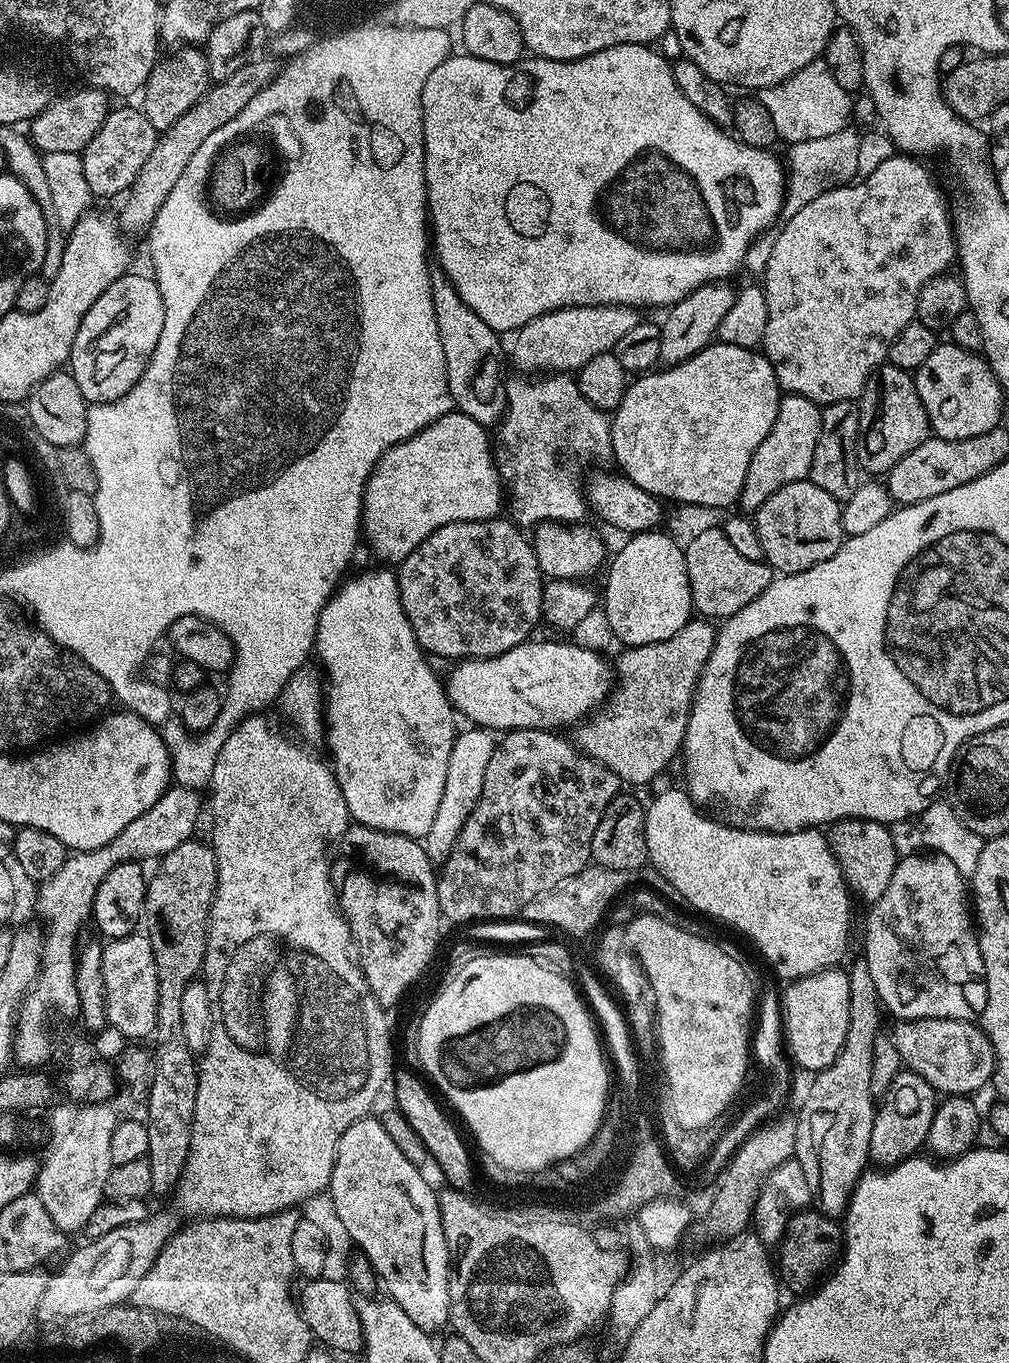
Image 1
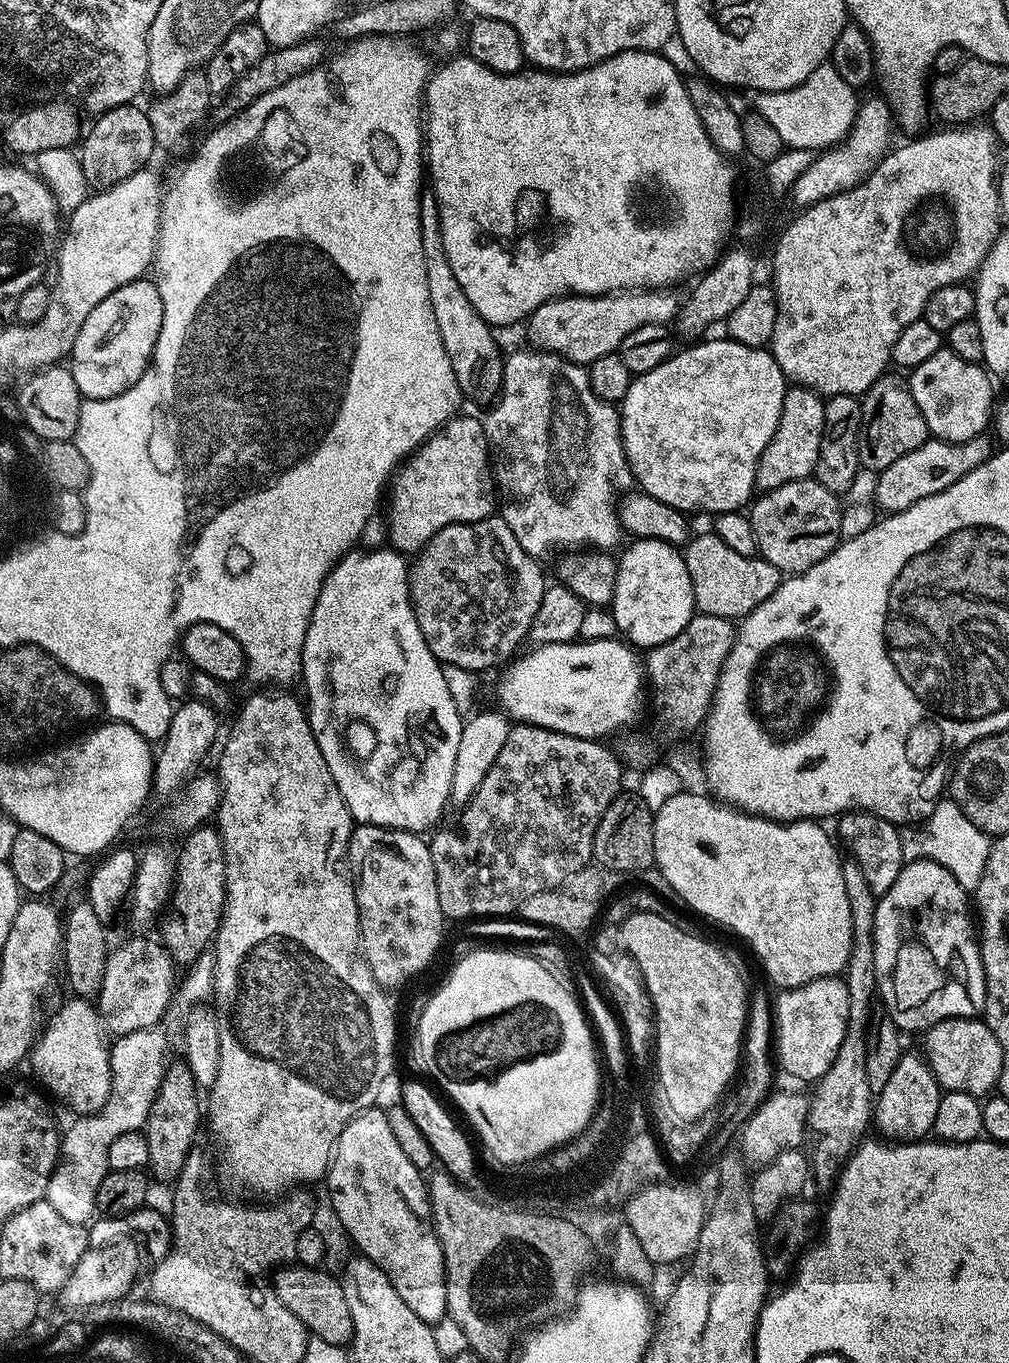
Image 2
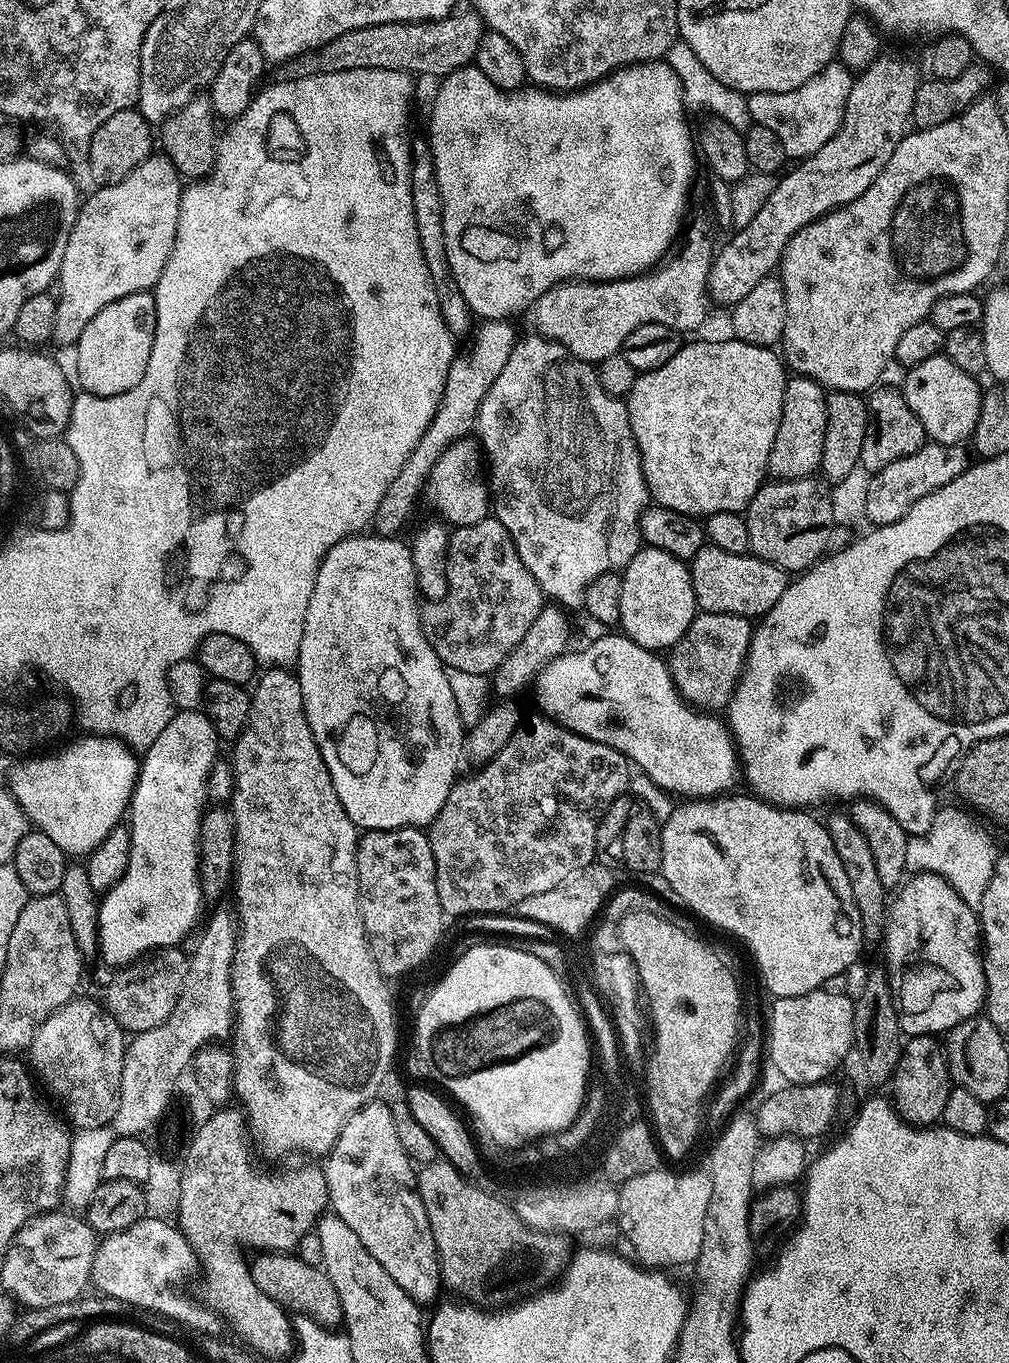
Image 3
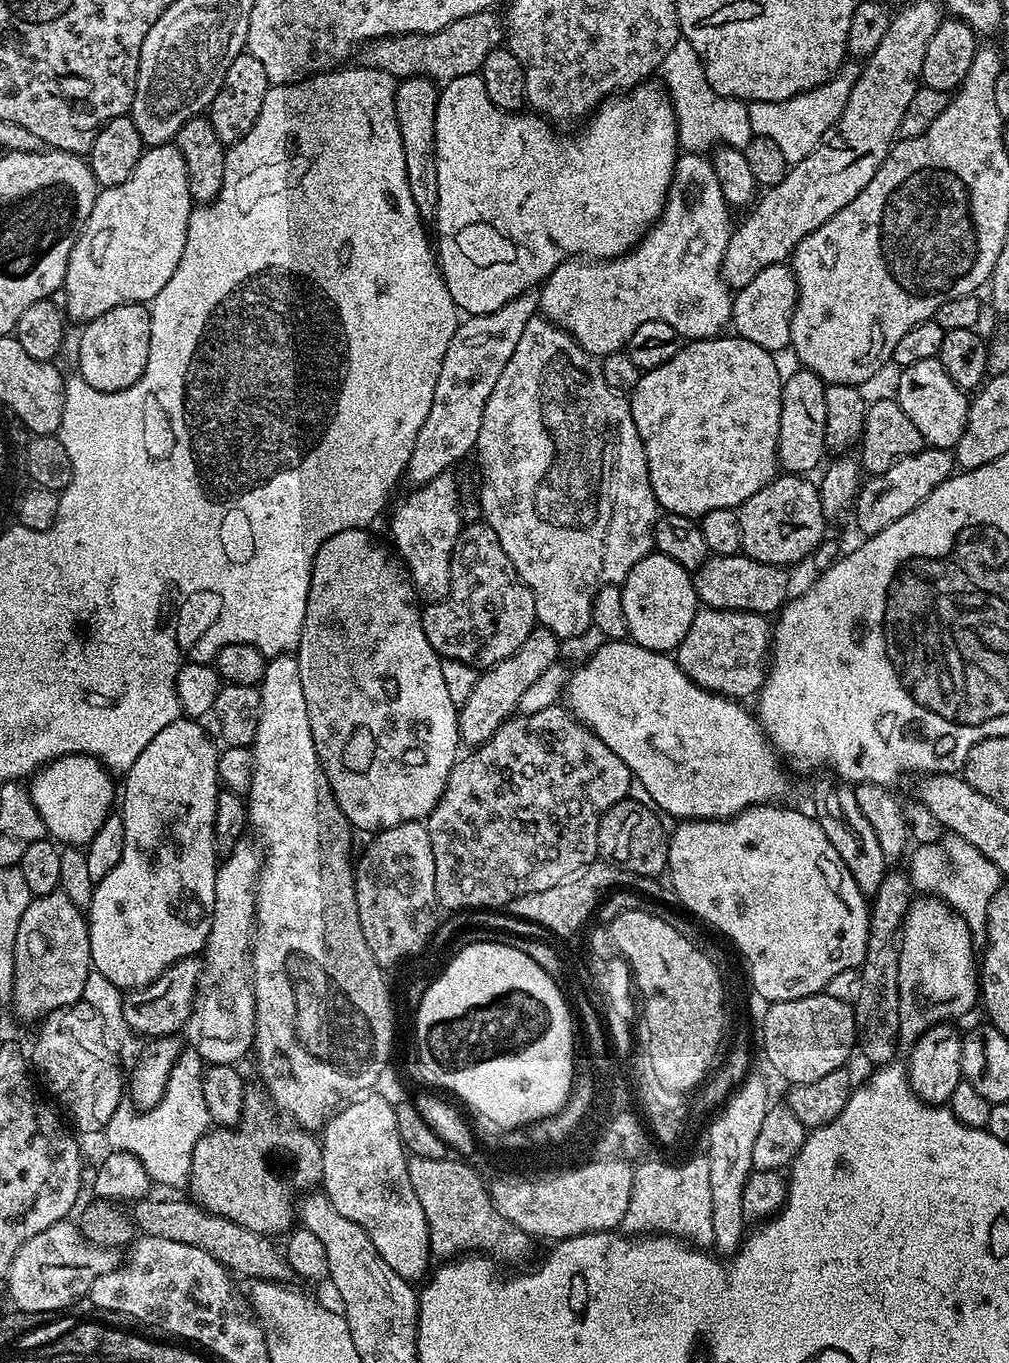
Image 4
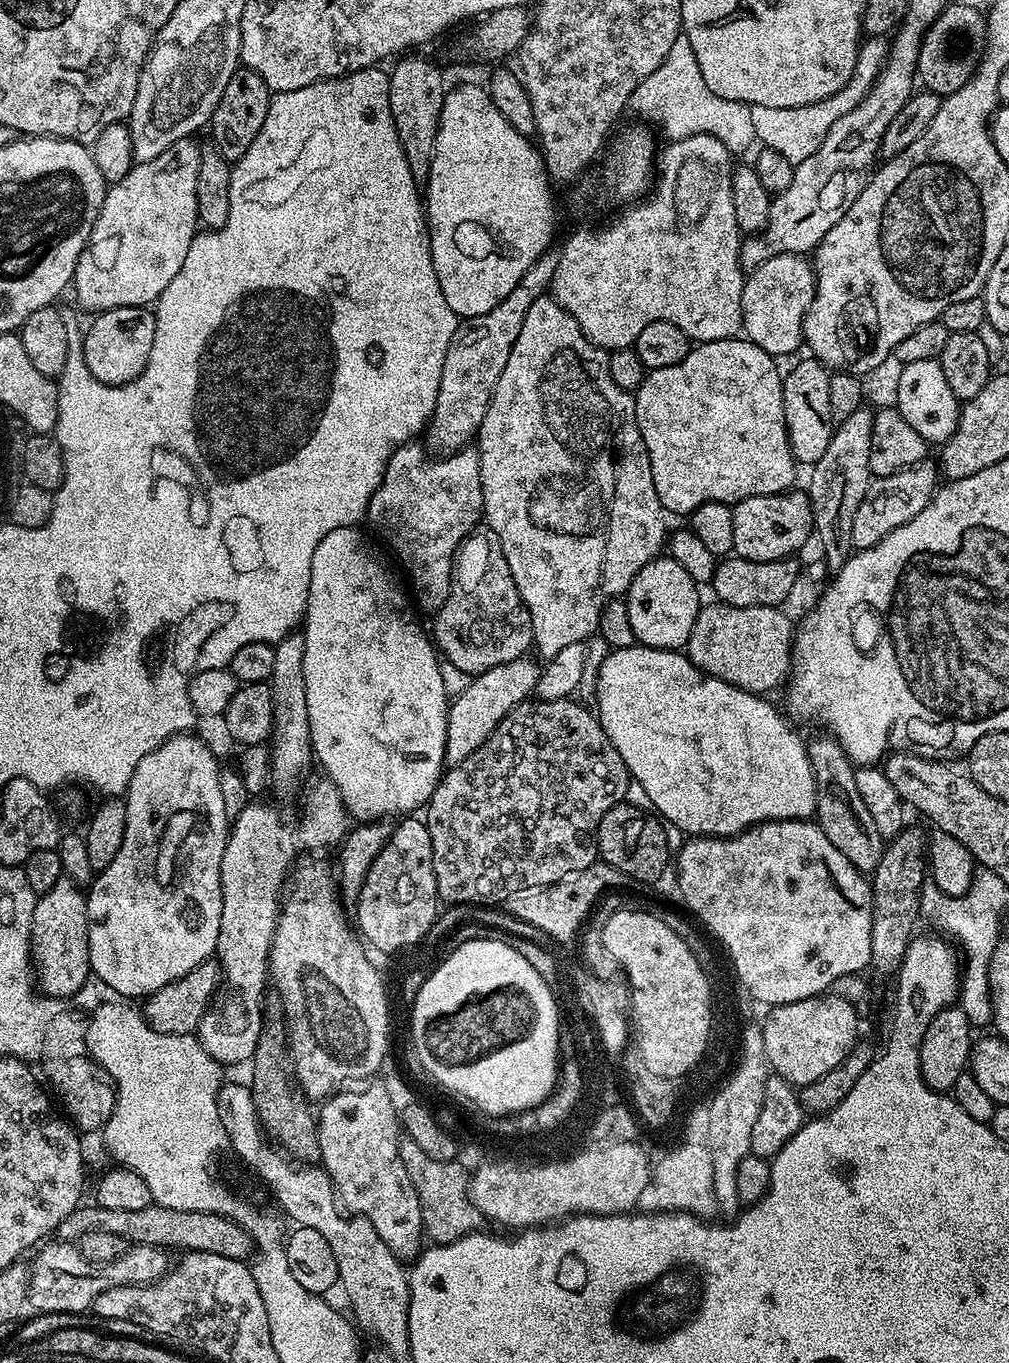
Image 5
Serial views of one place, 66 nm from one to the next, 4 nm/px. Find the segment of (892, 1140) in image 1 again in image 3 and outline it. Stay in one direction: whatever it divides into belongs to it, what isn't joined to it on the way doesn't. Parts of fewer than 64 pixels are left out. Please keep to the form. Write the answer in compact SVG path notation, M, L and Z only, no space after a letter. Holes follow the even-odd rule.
M935 1035L931 1036L909 1036L903 1041L900 1061L894 1070L890 1081L891 1095L897 1112L901 1113L905 1120L915 1122L920 1126L932 1126L940 1120L942 1110L946 1110L946 1098L951 1094L954 1081L948 1074L948 1057L943 1043L940 1044Z

